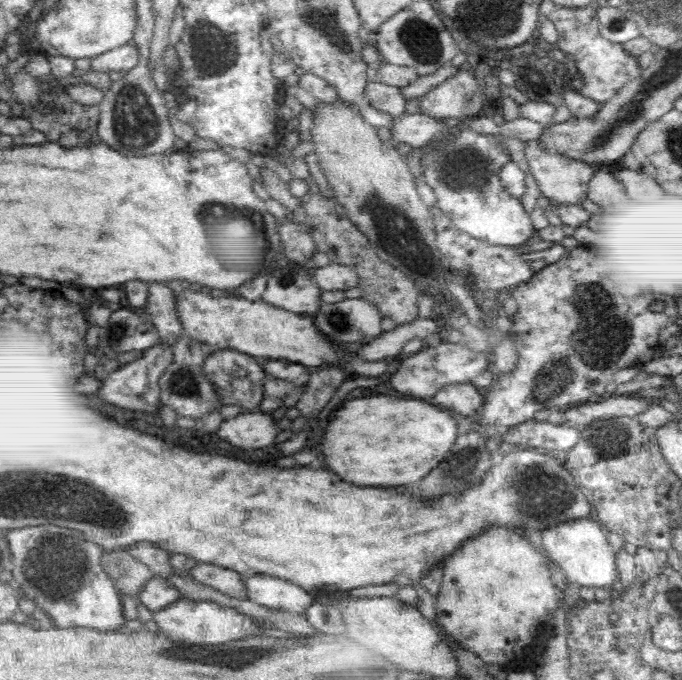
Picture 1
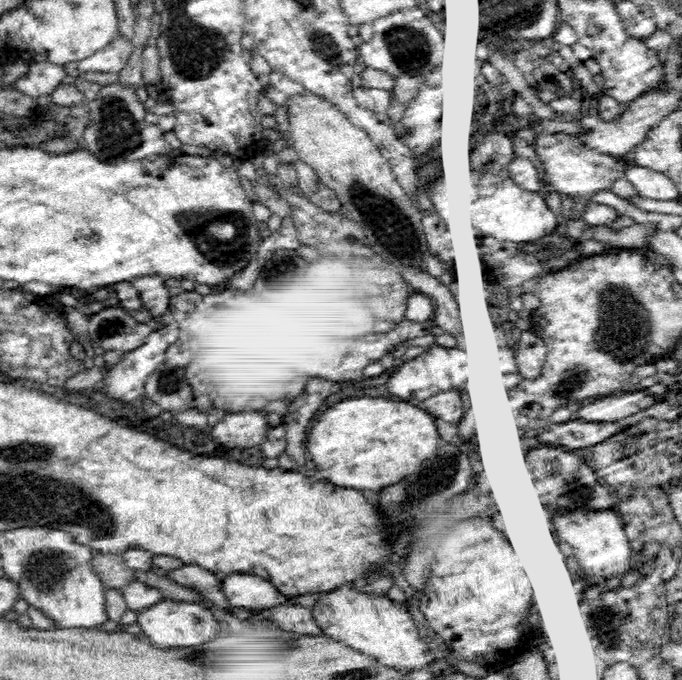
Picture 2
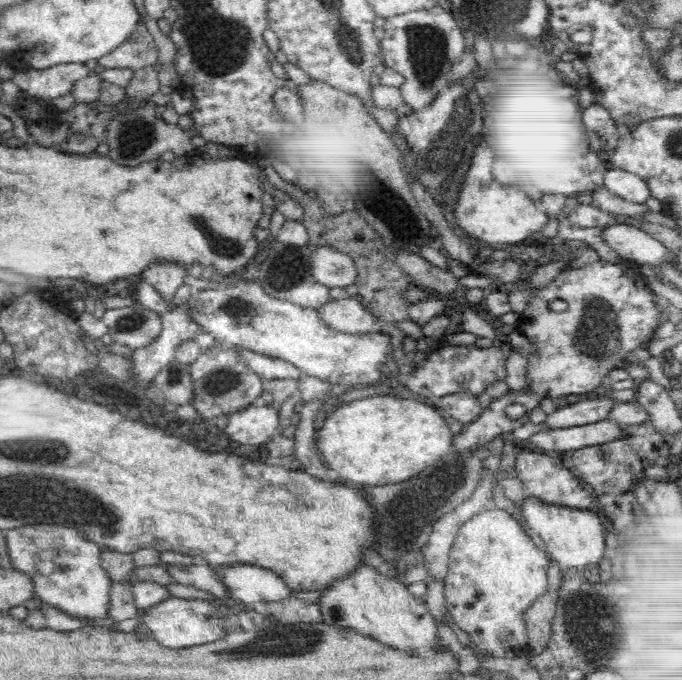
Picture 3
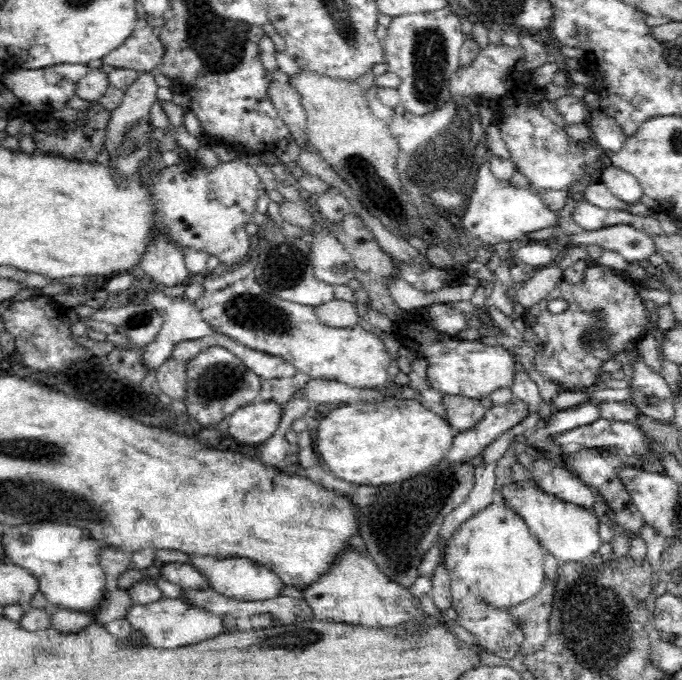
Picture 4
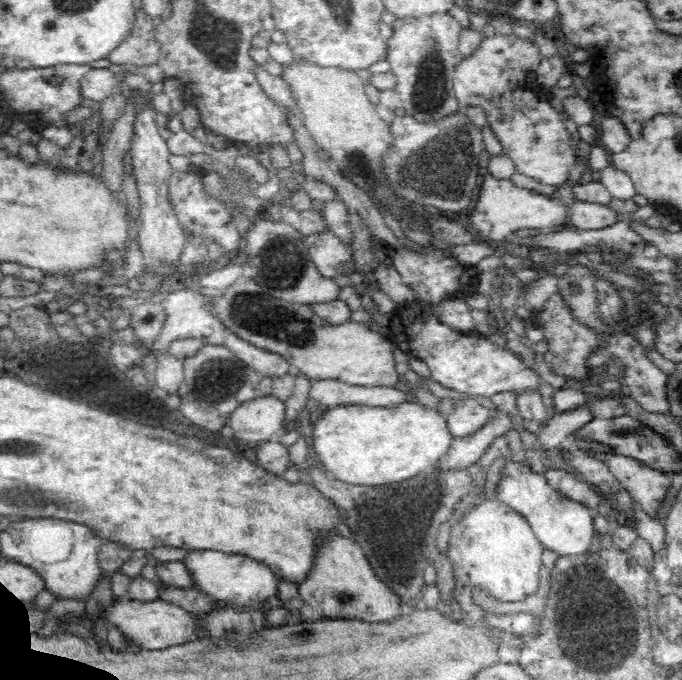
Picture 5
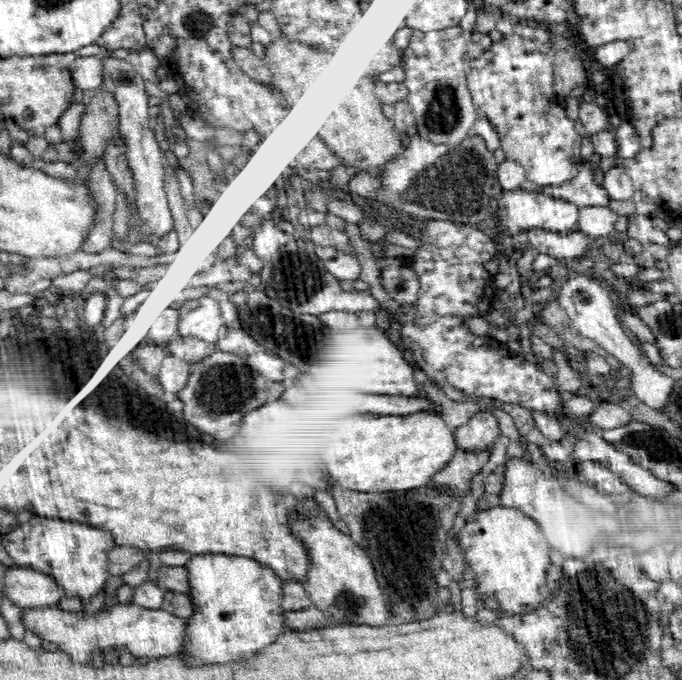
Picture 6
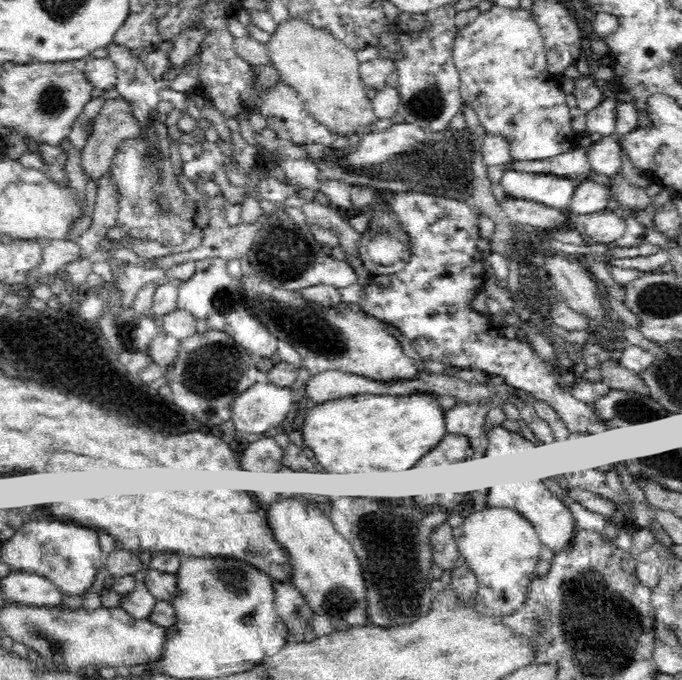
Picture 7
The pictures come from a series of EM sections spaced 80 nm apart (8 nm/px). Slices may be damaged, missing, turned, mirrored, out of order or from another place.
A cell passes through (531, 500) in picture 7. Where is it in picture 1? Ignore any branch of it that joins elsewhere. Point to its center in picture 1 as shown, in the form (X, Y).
(582, 549)

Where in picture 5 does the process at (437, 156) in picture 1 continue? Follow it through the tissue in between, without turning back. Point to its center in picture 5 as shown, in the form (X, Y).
(503, 208)

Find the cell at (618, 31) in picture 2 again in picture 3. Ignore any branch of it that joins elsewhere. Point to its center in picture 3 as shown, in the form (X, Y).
(625, 80)

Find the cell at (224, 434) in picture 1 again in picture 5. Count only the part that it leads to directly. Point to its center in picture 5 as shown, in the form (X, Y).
(260, 419)

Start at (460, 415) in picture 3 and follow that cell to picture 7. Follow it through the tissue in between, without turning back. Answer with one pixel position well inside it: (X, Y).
(464, 419)

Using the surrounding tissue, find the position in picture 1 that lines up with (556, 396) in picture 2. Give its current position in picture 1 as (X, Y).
(535, 400)

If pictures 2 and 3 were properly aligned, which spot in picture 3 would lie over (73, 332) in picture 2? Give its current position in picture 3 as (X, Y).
(87, 330)

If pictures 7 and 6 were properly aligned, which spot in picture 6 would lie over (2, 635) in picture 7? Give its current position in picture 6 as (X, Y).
(13, 632)

